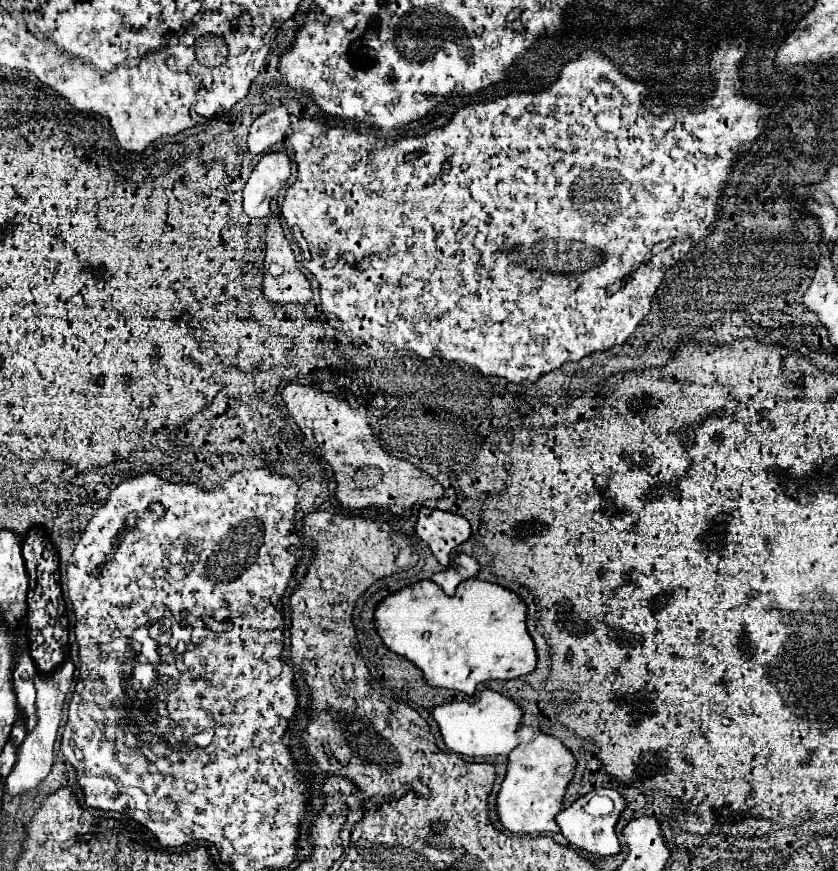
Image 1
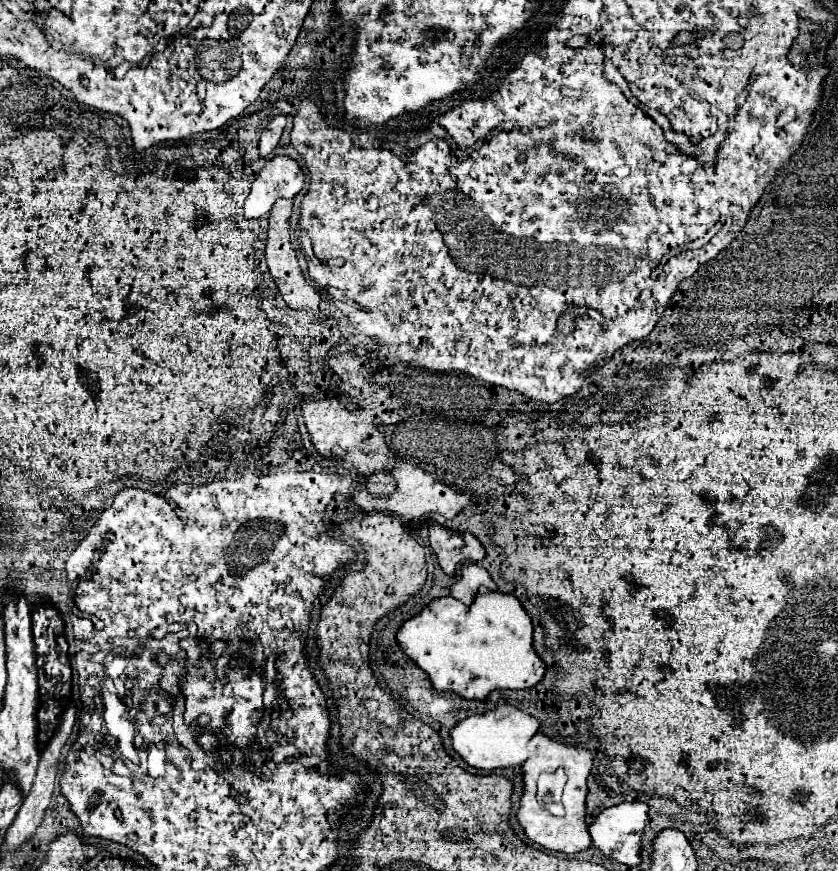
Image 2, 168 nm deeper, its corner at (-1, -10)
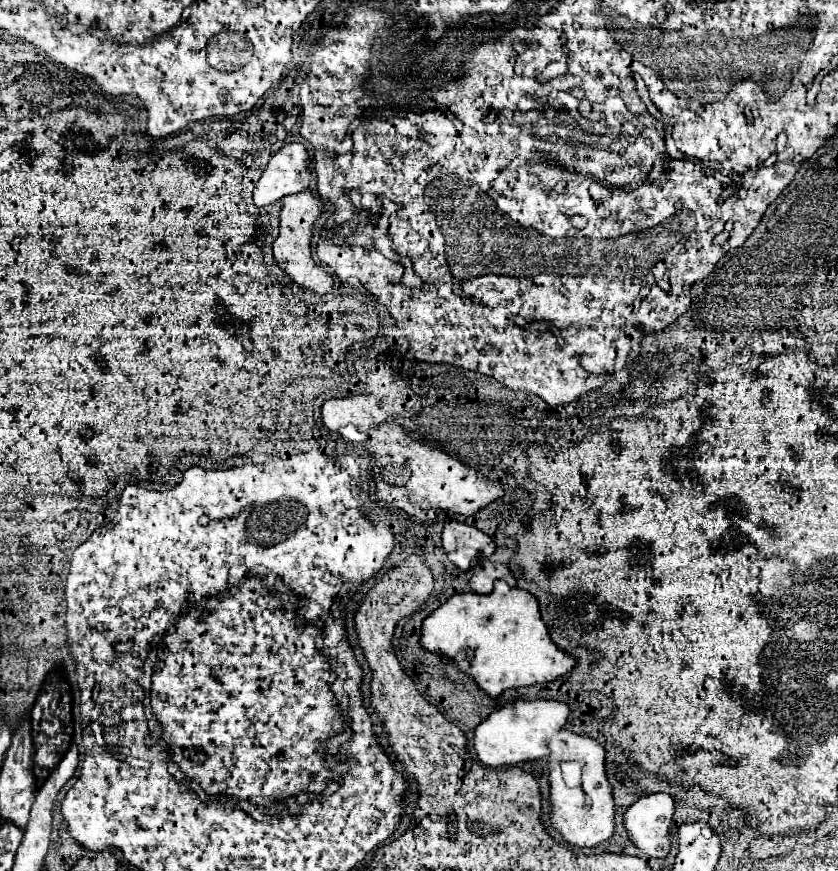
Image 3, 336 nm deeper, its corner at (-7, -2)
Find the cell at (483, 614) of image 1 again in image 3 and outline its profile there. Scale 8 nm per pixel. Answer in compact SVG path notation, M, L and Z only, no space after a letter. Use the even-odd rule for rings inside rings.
M496 581L494 591L488 595L472 591L452 595L424 621L420 641L426 649L450 659L462 647L468 647L468 657L456 665L472 675L480 689L492 697L498 697L506 689L556 681L566 677L576 665L576 657L558 649L550 639L548 627L540 617L538 599L524 589L508 587L504 581Z

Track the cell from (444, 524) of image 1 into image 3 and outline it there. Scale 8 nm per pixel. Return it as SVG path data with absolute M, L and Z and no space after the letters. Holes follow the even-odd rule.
M450 517L444 523L442 547L446 549L448 559L462 571L468 571L474 559L490 557L496 551L496 543L490 535Z

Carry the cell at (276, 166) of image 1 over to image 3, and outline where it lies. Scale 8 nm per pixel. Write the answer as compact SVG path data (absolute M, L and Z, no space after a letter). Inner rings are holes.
M286 143L264 169L256 189L254 205L264 207L290 193L308 189L310 183L310 155L302 143Z

